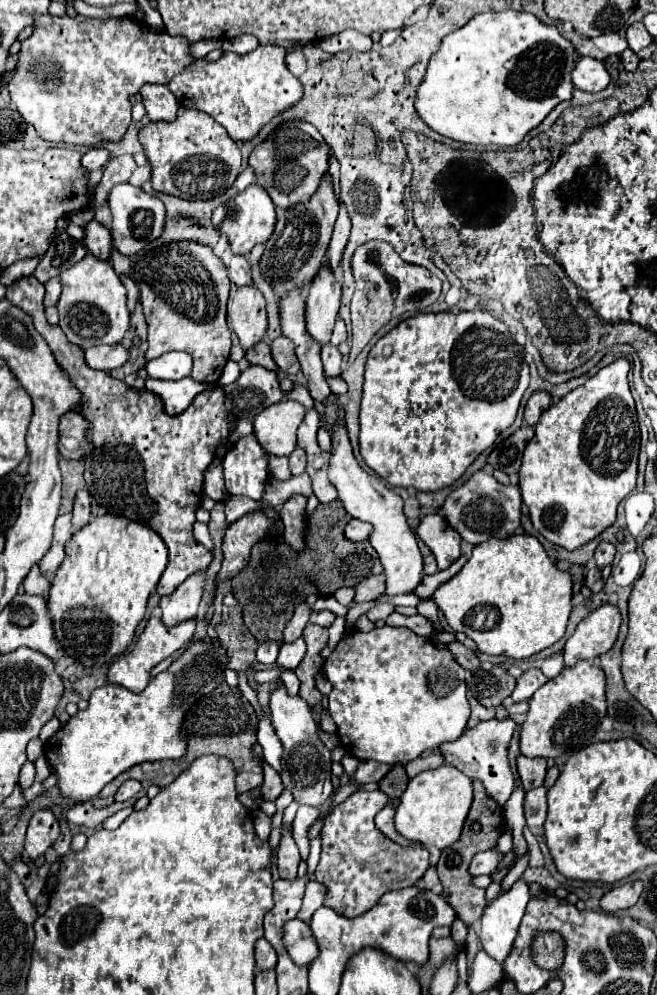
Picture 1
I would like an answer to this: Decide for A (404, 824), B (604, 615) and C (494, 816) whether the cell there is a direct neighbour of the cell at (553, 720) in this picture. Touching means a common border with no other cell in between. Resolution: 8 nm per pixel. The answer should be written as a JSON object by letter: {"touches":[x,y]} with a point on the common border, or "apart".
{"A":"apart","B":{"touches":[577,662]},"C":"apart"}

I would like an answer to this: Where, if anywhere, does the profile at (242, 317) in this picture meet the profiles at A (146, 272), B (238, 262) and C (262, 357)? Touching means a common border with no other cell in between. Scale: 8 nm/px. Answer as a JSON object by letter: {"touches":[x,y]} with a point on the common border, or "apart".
{"A":{"touches":[225,317]},"B":{"touches":[244,285]},"C":{"touches":[254,345]}}

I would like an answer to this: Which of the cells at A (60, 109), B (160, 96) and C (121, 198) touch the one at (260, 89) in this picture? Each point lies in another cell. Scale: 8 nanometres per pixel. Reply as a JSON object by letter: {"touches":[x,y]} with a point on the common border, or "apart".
{"A":{"touches":[182,71]},"B":{"touches":[174,94]},"C":"apart"}

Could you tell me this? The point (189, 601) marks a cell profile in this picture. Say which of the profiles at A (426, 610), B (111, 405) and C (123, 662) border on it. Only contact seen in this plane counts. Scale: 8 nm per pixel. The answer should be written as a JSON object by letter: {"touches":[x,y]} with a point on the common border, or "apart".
{"A":"apart","B":{"touches":[182,582]},"C":{"touches":[171,626]}}

